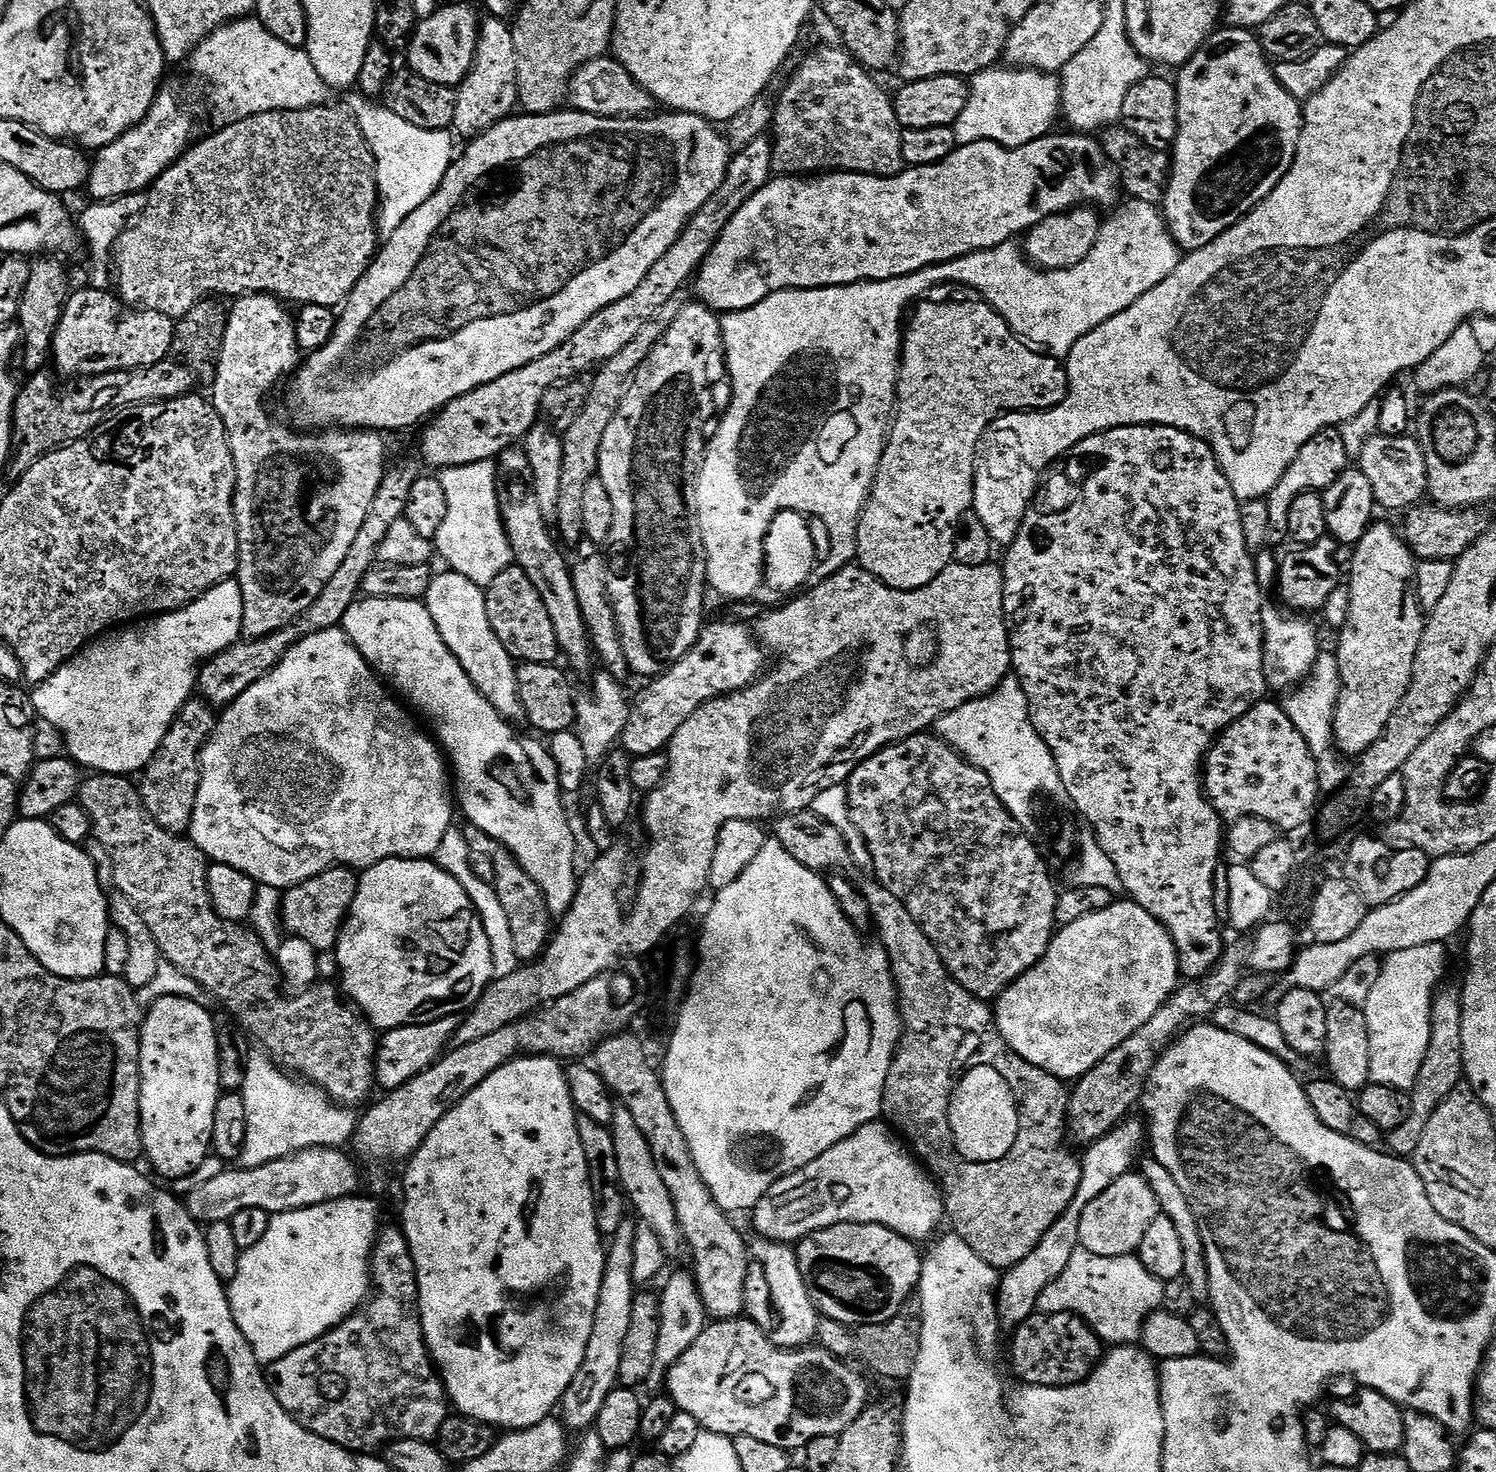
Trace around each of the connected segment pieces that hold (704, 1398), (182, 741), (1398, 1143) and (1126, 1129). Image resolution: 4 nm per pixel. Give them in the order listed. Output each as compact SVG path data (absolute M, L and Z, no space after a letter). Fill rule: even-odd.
M747 1318L717 1320L705 1326L698 1338L698 1342L694 1342L694 1346L690 1346L678 1358L678 1362L674 1362L674 1366L668 1371L666 1377L666 1392L679 1411L694 1414L694 1418L700 1421L701 1429L716 1432L719 1436L762 1438L762 1442L770 1442L772 1446L778 1446L779 1448L787 1448L789 1450L800 1448L800 1450L804 1450L807 1449L808 1443L814 1438L822 1438L823 1436L839 1438L864 1413L865 1408L869 1407L870 1400L868 1400L867 1382L850 1365L843 1364L844 1362L841 1357L832 1355L819 1346L805 1346L802 1348L779 1348L774 1346L768 1341L766 1333L754 1321Z
M189 699L169 726L166 738L162 738L160 749L138 776L140 797L146 810L167 832L187 833L188 824L192 821L196 791L200 785L200 750L206 743L206 728L204 732L204 724L200 721L204 711L205 705L199 699Z
M1441 987L1432 998L1432 1029L1430 1030L1430 1046L1426 1050L1426 1058L1422 1058L1422 1070L1418 1070L1418 1078L1414 1082L1412 1091L1407 1097L1408 1113L1402 1122L1392 1132L1387 1133L1387 1151L1391 1155L1401 1158L1411 1158L1418 1150L1418 1142L1422 1142L1422 1130L1426 1130L1426 1122L1438 1110L1438 1106L1443 1100L1448 1099L1448 1095L1457 1091L1464 1080L1464 1055L1460 1053L1462 1042L1462 1006L1460 1005L1460 988Z
M1125 1118L1095 1143L1089 1143L1088 1153L1080 1160L1082 1170L1082 1182L1078 1182L1076 1199L1070 1202L1070 1206L1064 1209L1063 1214L1055 1221L1051 1229L1045 1231L1040 1244L1022 1262L1018 1262L1012 1268L1007 1269L999 1277L998 1291L995 1293L995 1307L998 1316L1005 1325L1015 1326L1021 1324L1028 1316L1037 1311L1042 1290L1051 1280L1056 1279L1056 1273L1061 1272L1070 1262L1074 1251L1074 1237L1077 1235L1082 1211L1081 1202L1087 1202L1098 1198L1102 1190L1106 1190L1118 1178L1129 1175L1133 1171L1132 1163L1136 1160L1136 1151L1146 1144L1146 1128L1133 1118ZM1008 1323L1008 1324L1007 1324Z

